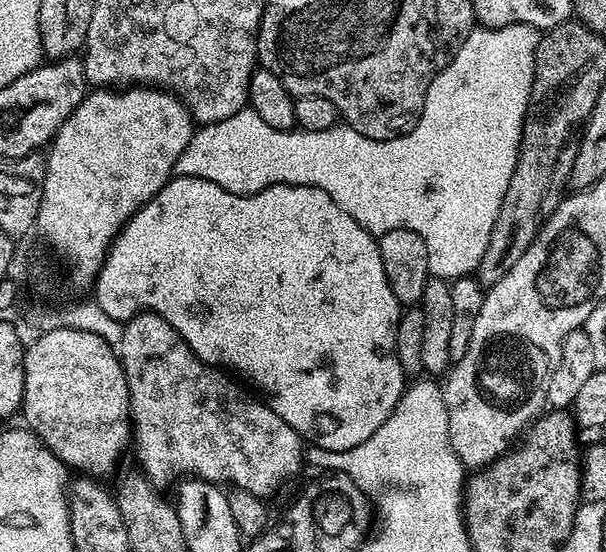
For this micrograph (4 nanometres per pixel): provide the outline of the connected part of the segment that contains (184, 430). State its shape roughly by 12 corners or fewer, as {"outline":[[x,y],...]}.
{"outline":[[155,311],[116,343],[132,447],[270,495],[304,440]]}

